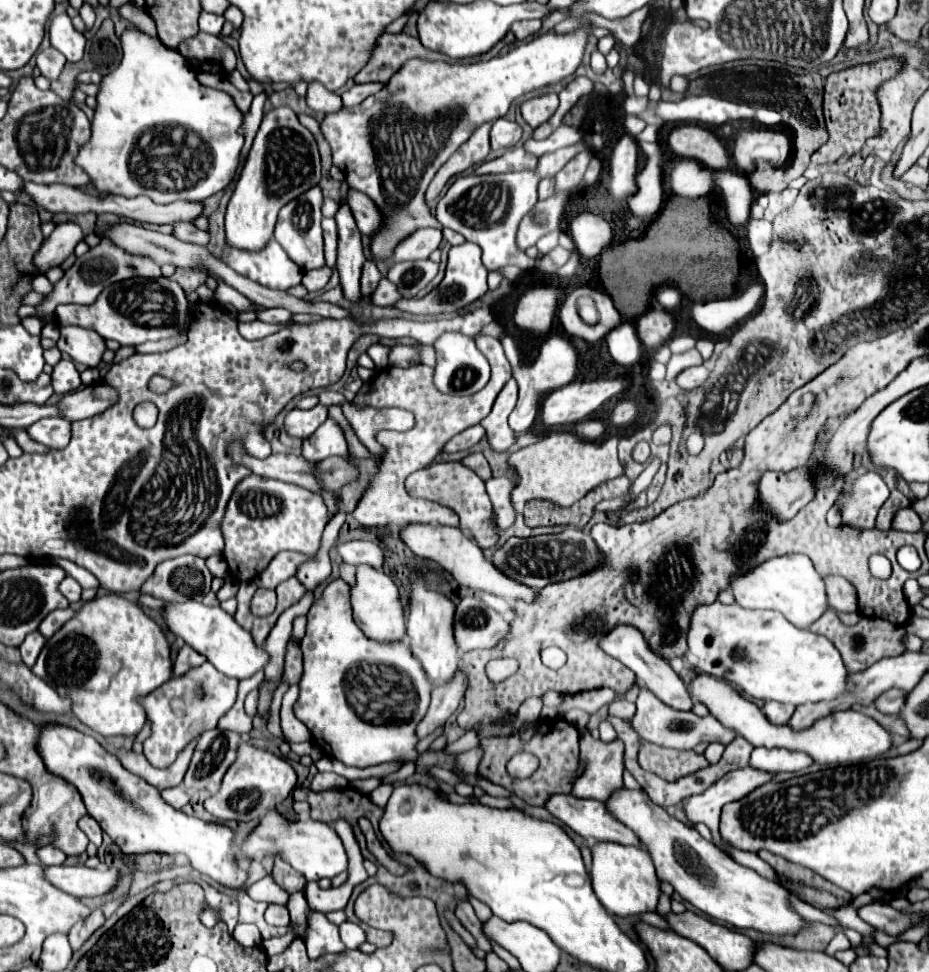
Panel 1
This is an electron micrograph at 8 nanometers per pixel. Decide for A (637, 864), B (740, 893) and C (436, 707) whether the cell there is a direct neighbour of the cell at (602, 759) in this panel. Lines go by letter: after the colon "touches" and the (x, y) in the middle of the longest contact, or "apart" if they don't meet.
A: apart
B: touches (613, 793)
C: apart

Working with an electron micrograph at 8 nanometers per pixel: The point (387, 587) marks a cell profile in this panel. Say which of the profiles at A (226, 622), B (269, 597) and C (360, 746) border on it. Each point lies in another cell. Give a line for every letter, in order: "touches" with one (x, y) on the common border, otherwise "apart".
A: apart
B: apart
C: touches (362, 630)

